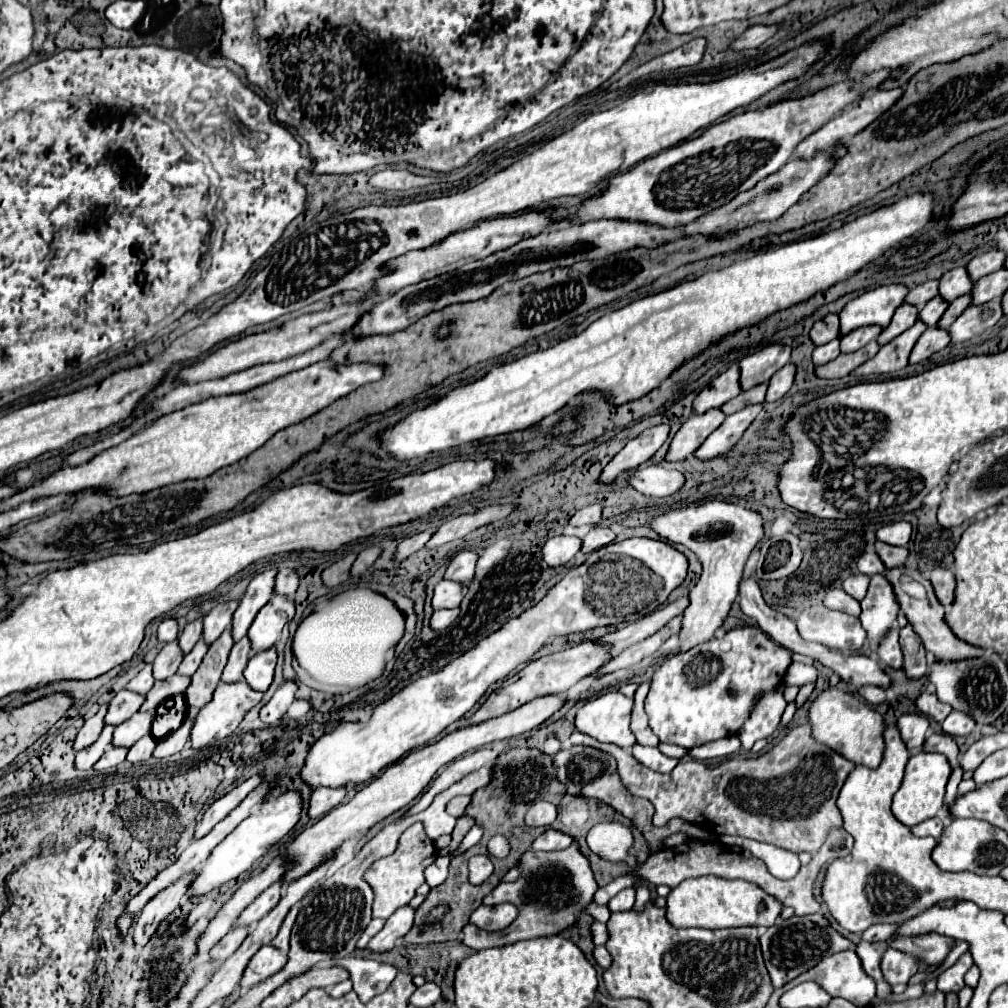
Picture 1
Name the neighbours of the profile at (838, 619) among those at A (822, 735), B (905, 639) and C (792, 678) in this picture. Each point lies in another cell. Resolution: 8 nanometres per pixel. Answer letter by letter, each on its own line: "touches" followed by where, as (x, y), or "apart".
A: apart
B: apart
C: apart

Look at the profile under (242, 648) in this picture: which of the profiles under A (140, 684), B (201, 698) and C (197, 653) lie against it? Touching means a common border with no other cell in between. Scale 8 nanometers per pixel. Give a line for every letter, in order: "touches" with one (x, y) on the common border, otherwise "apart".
A: apart
B: touches (226, 661)
C: apart

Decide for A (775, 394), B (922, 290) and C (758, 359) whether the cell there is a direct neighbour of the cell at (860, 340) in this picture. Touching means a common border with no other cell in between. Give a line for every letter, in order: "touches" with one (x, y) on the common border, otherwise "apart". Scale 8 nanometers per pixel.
A: apart
B: apart
C: apart

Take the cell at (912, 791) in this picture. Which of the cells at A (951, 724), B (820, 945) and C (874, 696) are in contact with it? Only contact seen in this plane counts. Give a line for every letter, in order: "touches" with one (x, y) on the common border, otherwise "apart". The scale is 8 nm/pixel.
A: apart
B: apart
C: apart

